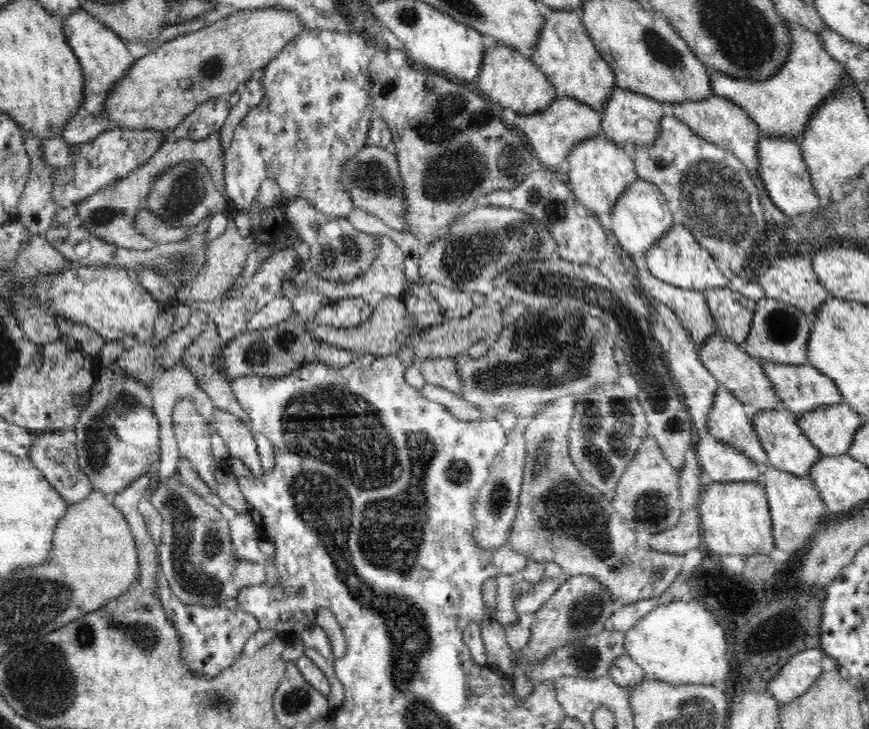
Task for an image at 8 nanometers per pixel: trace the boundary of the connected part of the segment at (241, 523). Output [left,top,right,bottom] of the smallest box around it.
[230,511,269,564]

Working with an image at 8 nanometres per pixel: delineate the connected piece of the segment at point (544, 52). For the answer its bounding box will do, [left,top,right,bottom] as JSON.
[526,8,616,113]

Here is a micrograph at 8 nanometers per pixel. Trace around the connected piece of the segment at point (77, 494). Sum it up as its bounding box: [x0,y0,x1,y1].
[28,432,94,504]

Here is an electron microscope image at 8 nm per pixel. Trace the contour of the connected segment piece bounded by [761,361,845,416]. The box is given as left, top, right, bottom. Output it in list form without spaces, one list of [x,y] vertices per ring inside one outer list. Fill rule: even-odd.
[[[762,361],[761,364],[763,372],[774,384],[778,399],[784,403],[784,408],[795,413],[797,416],[816,408],[845,402],[834,380],[831,380],[828,376],[822,375],[819,370],[810,365],[810,363],[803,365],[784,365]]]

